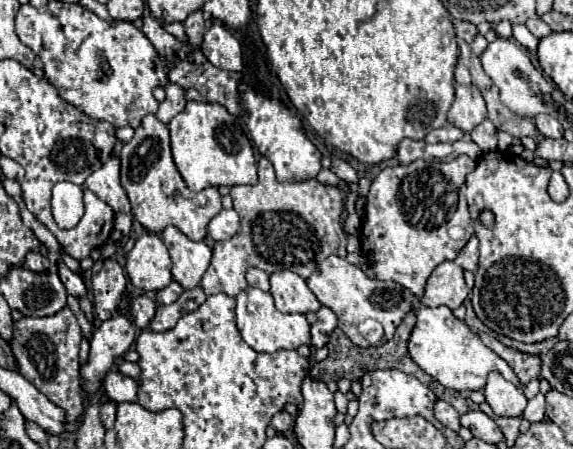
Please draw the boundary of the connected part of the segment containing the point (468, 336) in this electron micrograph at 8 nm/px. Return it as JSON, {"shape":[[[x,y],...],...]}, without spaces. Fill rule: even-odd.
{"shape":[[[417,299],[414,314],[417,315],[417,323],[409,339],[409,355],[427,375],[431,375],[443,387],[453,391],[479,391],[485,387],[487,375],[491,371],[501,373],[514,385],[521,385],[513,369],[501,357],[497,357],[497,353],[485,347],[479,335],[471,331],[463,321],[459,321],[449,307],[439,305],[439,307],[429,308]]]}

